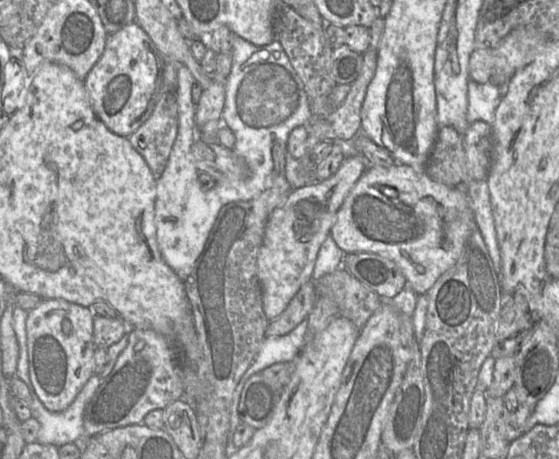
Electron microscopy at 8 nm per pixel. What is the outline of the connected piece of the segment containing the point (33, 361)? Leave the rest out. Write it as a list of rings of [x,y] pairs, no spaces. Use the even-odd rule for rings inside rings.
[[[42,299],[26,320],[29,377],[34,391],[50,412],[69,407],[94,375],[94,313],[64,299]]]

